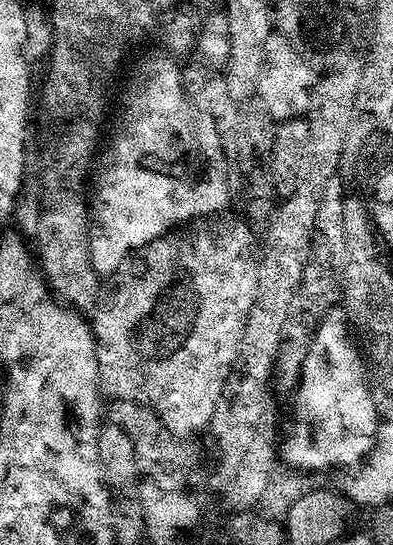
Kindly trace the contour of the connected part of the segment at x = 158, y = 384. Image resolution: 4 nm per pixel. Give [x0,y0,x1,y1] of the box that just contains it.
[91,214,259,437]

